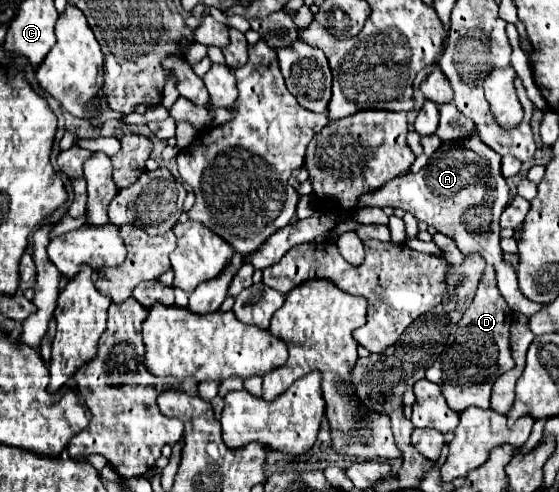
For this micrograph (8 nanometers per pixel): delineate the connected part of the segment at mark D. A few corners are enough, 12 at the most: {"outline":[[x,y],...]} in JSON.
{"outline":[[487,266],[427,370],[455,412],[489,408],[515,362],[513,312]]}

